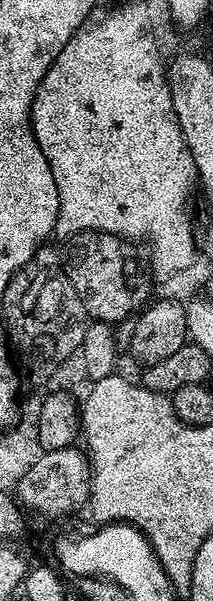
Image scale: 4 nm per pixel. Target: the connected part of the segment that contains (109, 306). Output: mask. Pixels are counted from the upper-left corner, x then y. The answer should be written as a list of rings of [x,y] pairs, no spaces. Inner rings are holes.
[[[84,230],[80,234],[72,235],[63,243],[64,271],[66,276],[70,276],[70,284],[74,284],[78,296],[82,296],[82,304],[86,308],[89,319],[117,324],[116,322],[122,321],[123,318],[131,319],[149,301],[148,293],[152,290],[153,279],[145,263],[144,266],[140,263],[140,258],[132,246],[135,245],[129,239],[121,238],[119,234],[108,234],[105,230]]]

